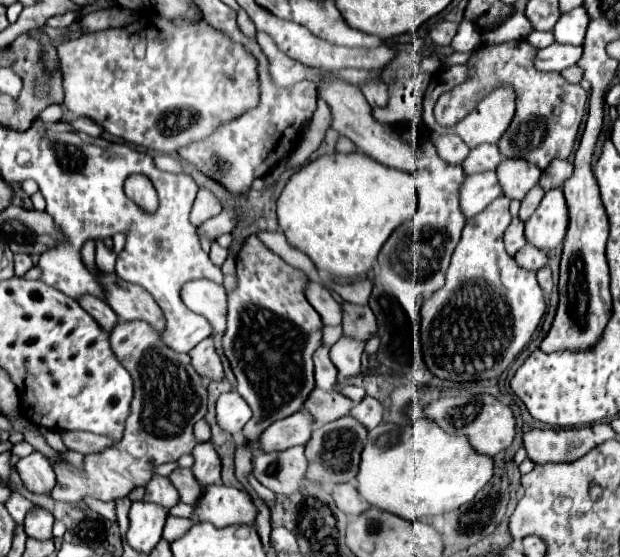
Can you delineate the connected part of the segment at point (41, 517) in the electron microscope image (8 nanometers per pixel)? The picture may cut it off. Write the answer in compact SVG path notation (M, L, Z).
M42 508L30 510L24 520L26 534L36 540L52 540L52 524L54 524L54 516Z

